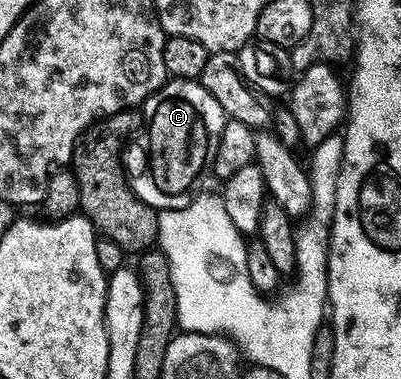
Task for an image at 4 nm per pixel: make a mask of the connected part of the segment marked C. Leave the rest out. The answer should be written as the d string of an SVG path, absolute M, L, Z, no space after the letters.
M192 78L165 81L143 103L145 147L130 158L128 155L124 163L125 176L135 196L158 212L188 208L195 196L193 185L200 180L201 173L213 165L225 119L223 108L219 108L215 96L211 96L200 81Z

